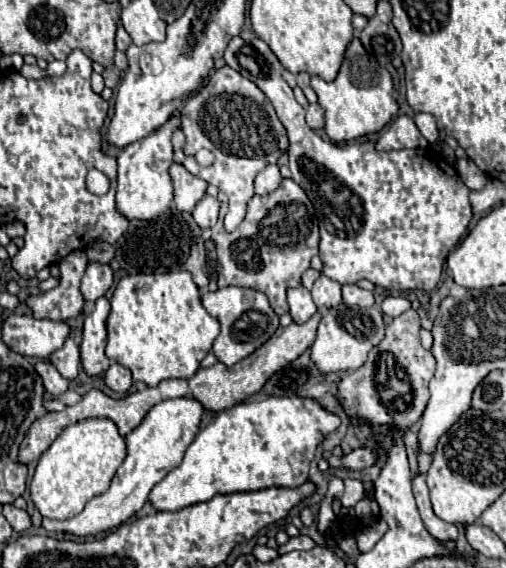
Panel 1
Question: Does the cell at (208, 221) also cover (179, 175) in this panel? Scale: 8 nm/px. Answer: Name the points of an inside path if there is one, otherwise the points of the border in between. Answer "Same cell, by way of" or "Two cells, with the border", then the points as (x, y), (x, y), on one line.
Two cells, with the border (191, 213), (195, 209), (195, 206), (201, 201), (201, 198), (203, 198), (203, 196), (206, 195)

